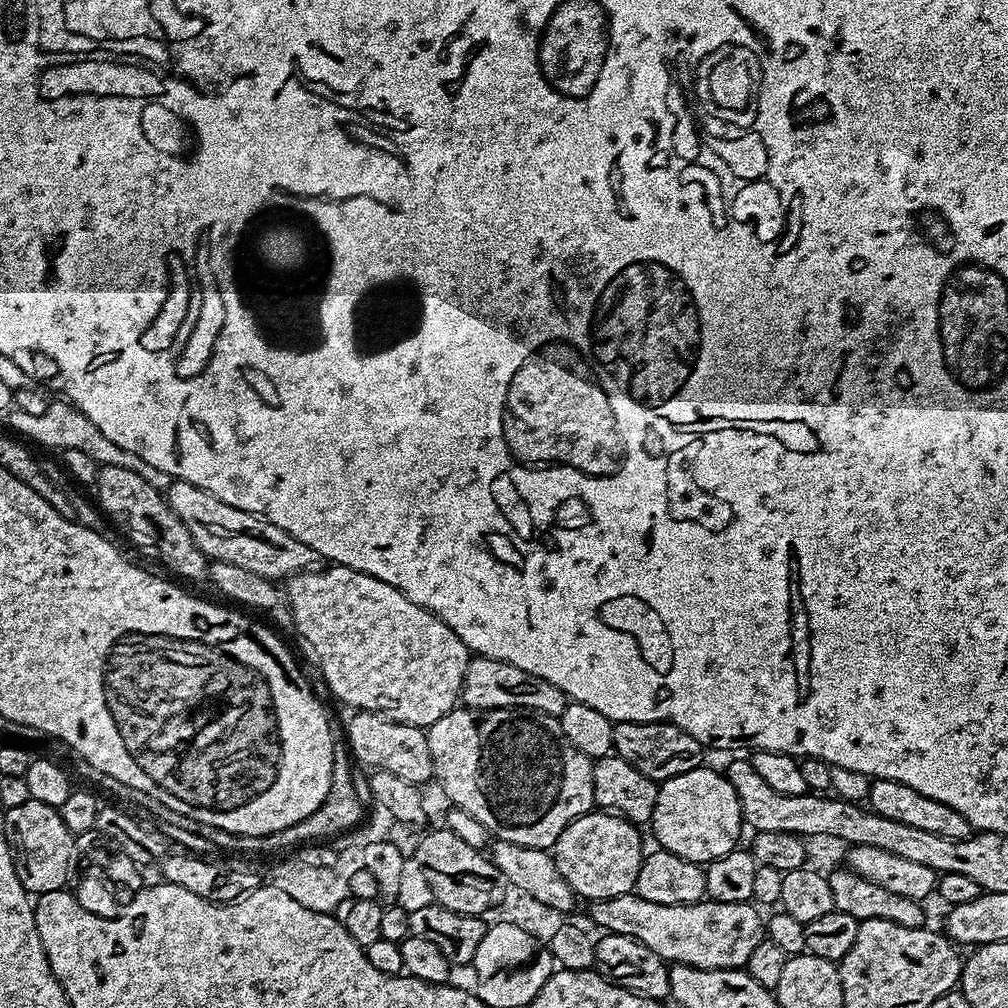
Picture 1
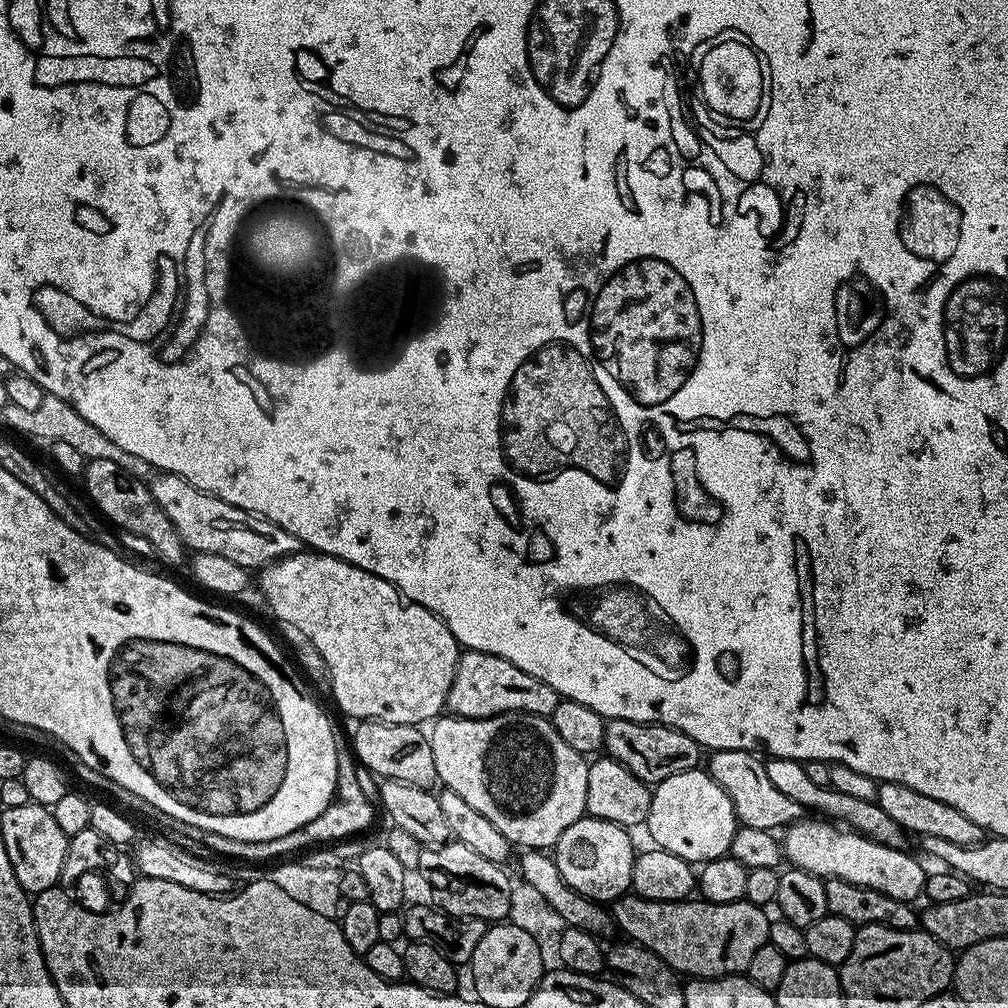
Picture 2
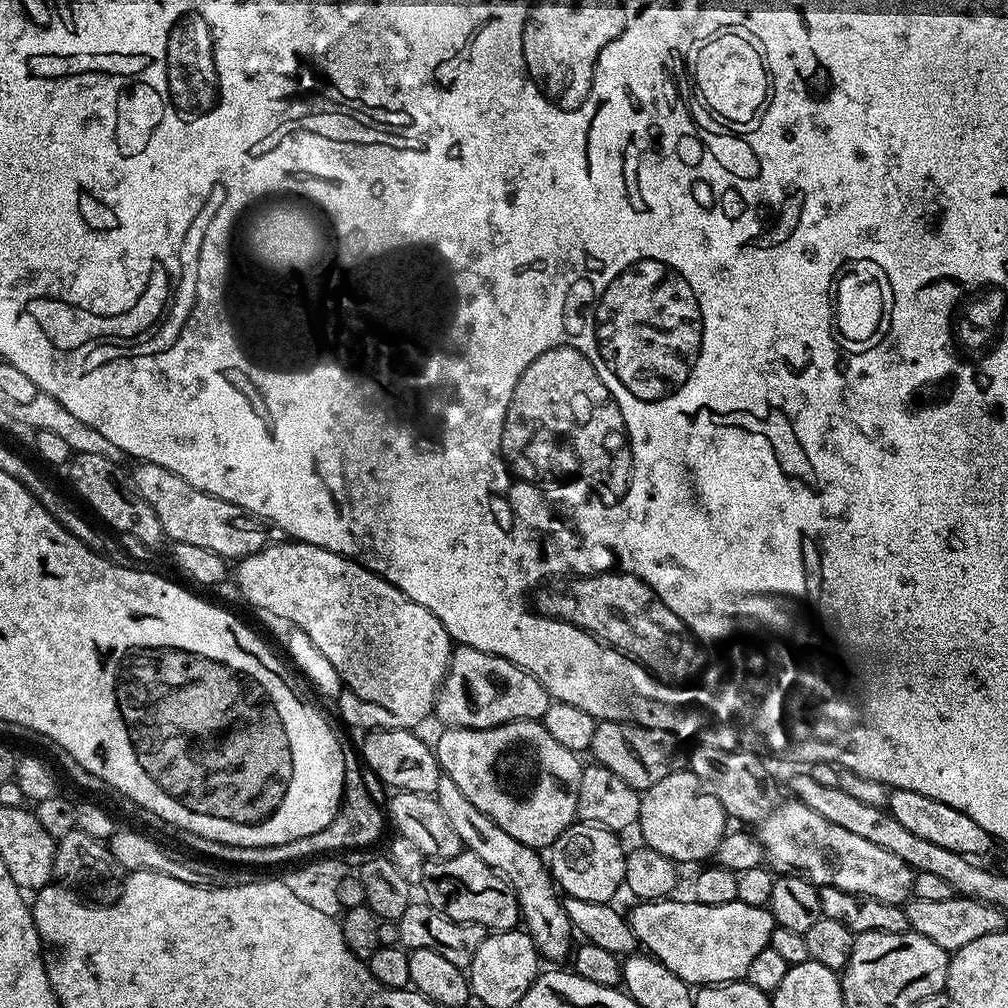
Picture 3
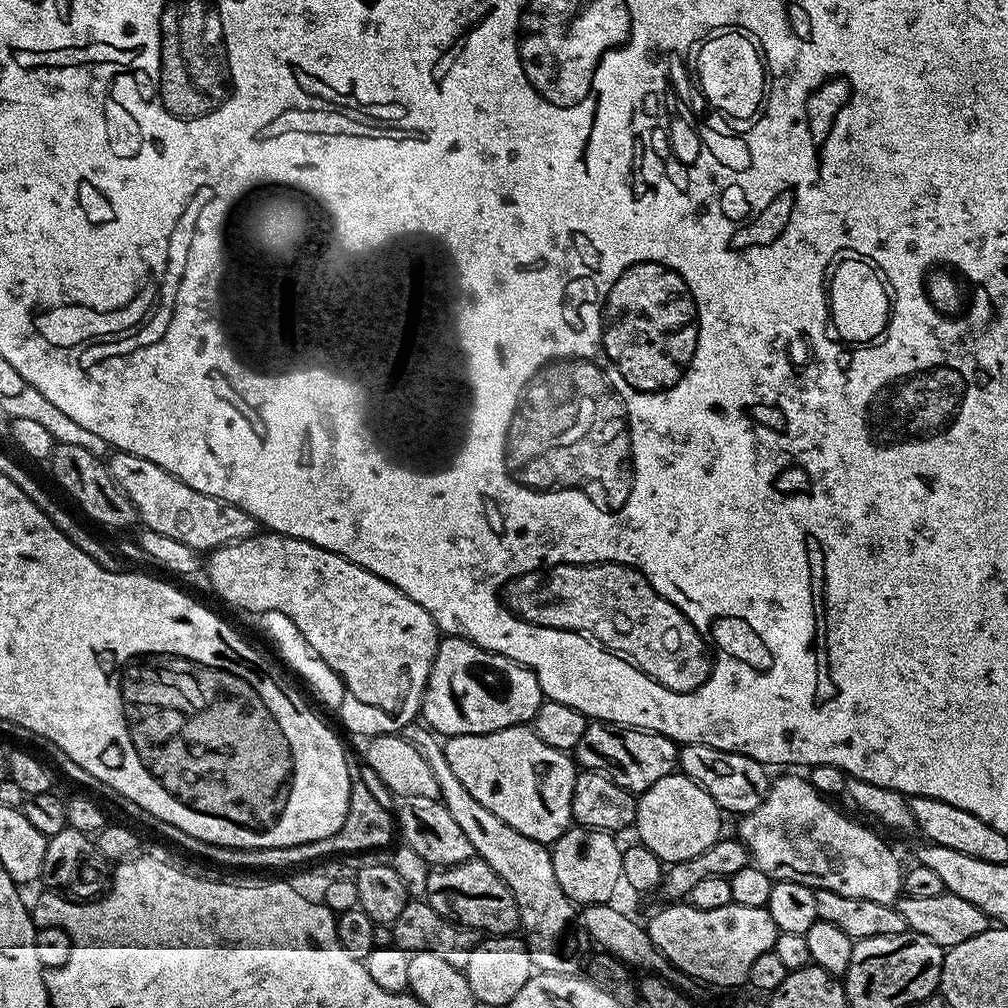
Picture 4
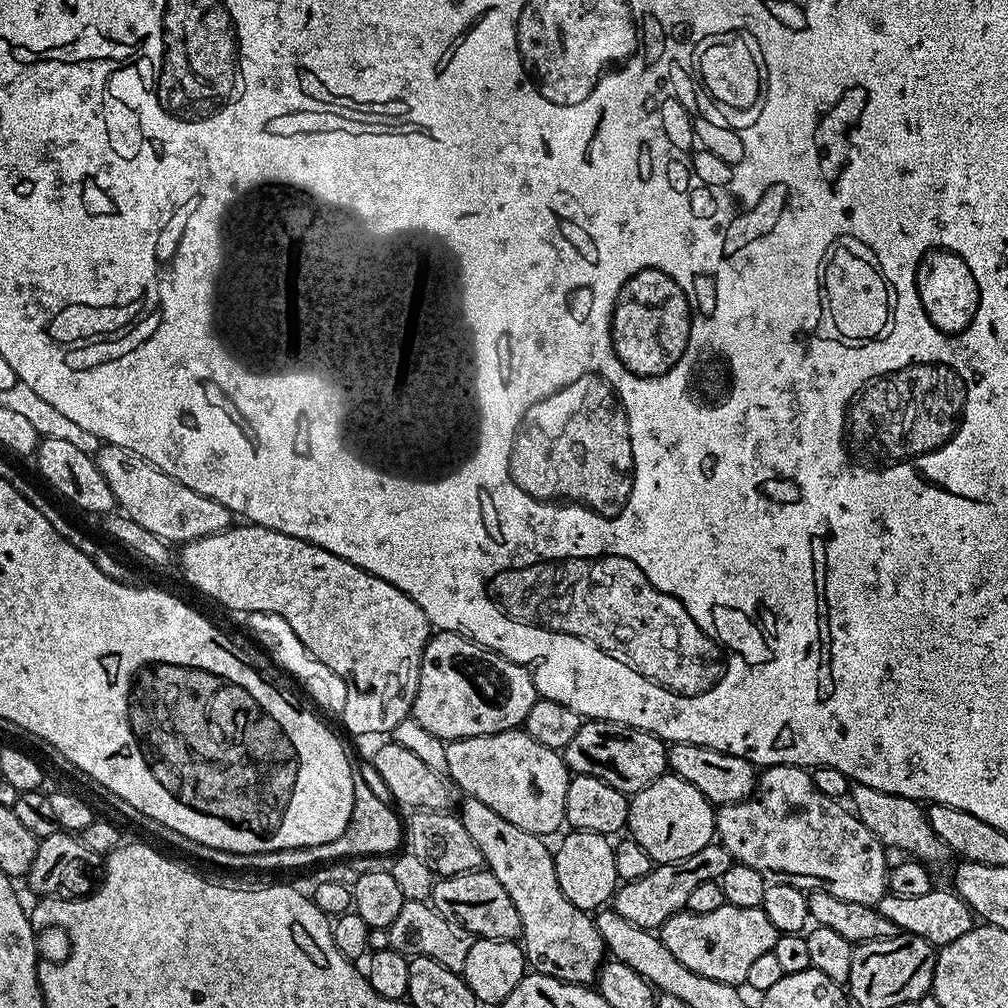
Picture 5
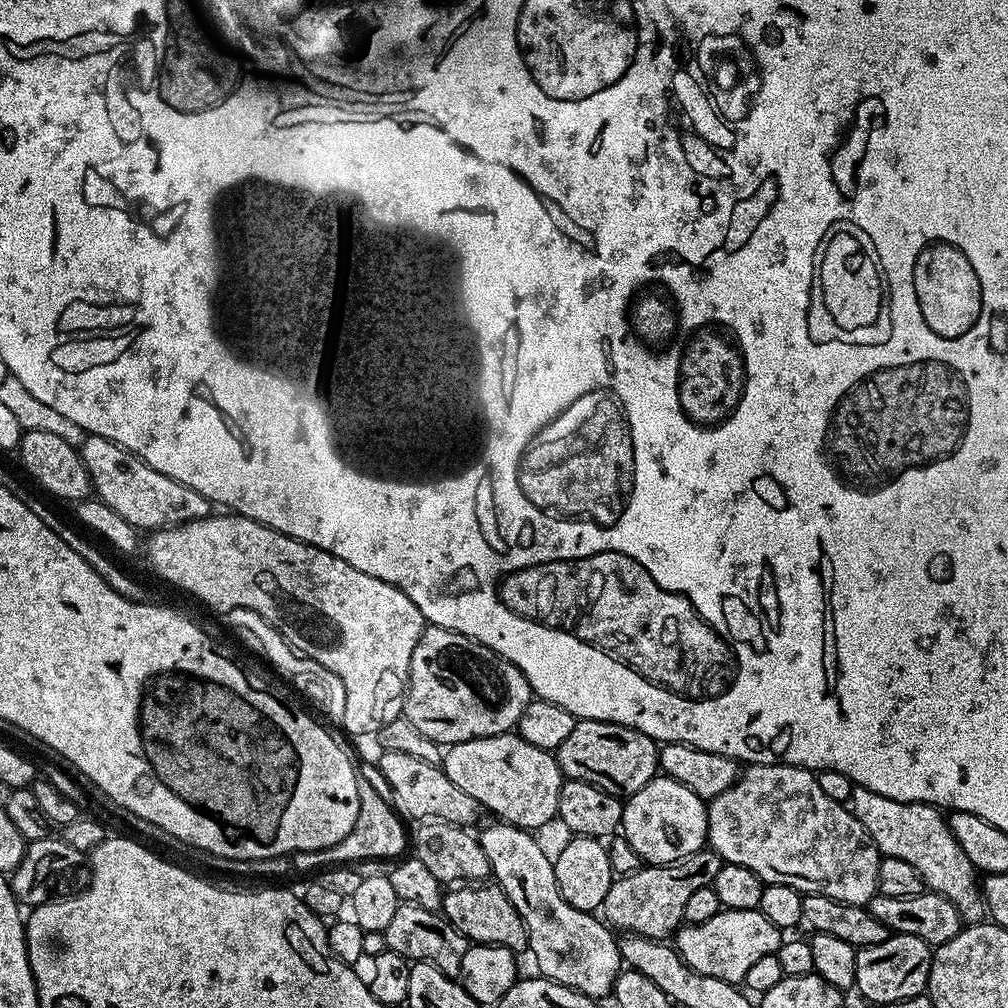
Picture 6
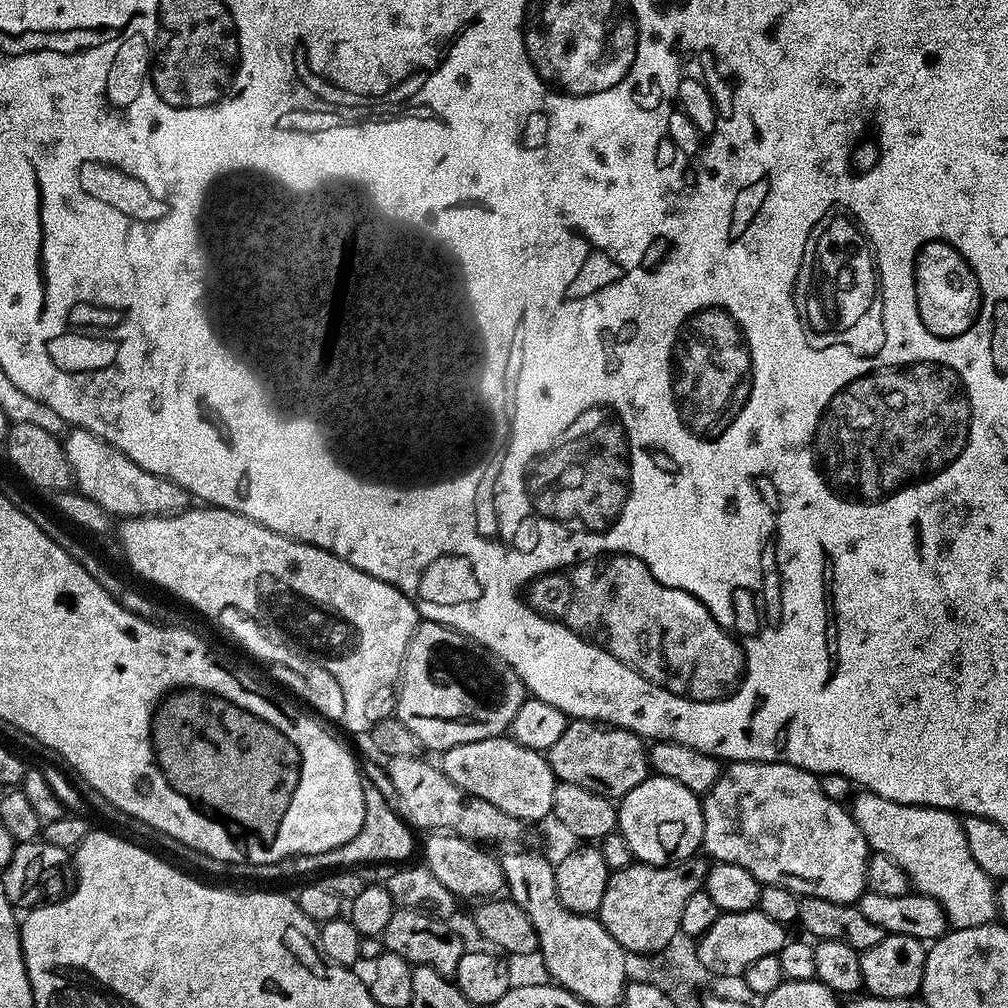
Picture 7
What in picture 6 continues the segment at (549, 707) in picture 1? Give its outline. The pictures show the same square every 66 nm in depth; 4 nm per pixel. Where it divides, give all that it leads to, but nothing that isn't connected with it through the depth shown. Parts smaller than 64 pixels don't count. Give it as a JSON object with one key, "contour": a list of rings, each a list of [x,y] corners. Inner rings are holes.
{"contour":[[[428,626],[418,638],[418,646],[414,646],[408,687],[404,693],[403,715],[414,722],[426,738],[441,746],[451,746],[483,736],[501,736],[504,732],[512,732],[522,718],[522,710],[526,710],[533,698],[532,687],[505,656],[454,630]]]}

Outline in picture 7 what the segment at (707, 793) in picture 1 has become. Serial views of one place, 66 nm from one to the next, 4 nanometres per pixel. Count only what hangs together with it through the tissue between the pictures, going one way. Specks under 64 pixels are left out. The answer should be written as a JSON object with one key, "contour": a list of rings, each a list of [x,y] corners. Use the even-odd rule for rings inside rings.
{"contour":[[[652,774],[619,801],[618,830],[626,838],[633,857],[639,863],[675,866],[681,860],[693,859],[701,851],[704,843],[704,810],[697,793],[686,790],[686,786],[674,782],[674,778]]]}

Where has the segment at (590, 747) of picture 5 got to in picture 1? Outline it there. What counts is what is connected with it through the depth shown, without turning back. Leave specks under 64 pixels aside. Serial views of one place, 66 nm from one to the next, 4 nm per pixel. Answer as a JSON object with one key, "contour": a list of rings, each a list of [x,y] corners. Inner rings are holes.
{"contour":[[[621,720],[613,723],[614,742],[612,747],[615,755],[626,758],[634,770],[642,770],[646,778],[663,782],[678,774],[686,774],[690,770],[701,767],[705,763],[705,745],[700,744],[693,736],[686,734],[676,724],[643,724],[642,722],[626,722]]]}

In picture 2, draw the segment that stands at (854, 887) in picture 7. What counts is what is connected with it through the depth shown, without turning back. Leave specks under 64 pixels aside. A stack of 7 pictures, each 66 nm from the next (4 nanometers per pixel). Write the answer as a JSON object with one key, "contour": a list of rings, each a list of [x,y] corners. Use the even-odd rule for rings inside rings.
{"contour":[[[801,818],[783,829],[784,859],[791,867],[830,880],[842,878],[842,882],[854,882],[854,886],[866,886],[899,900],[916,902],[924,896],[928,872],[903,847],[879,844],[822,818],[808,819]]]}

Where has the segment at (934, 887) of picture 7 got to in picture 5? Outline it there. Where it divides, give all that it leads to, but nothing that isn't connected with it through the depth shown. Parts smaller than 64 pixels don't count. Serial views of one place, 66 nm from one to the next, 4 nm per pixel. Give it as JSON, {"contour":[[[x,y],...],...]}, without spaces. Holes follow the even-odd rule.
{"contour":[[[857,783],[851,785],[851,800],[851,807],[857,818],[880,839],[885,849],[897,848],[904,852],[900,854],[907,854],[921,862],[933,862],[932,860],[940,860],[946,856],[944,844],[930,826],[927,811],[917,801],[902,798],[898,794],[886,794],[882,790],[874,790],[874,786]]]}

